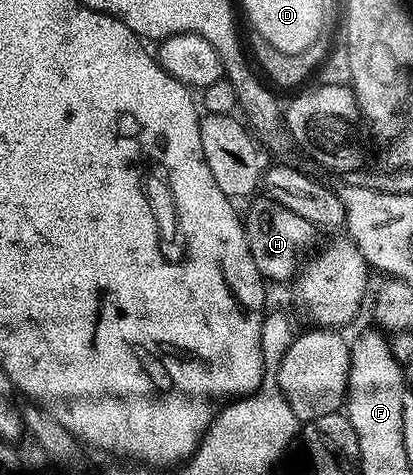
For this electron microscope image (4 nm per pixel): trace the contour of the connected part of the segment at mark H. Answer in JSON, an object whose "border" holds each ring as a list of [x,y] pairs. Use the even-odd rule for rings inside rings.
{"border":[[[269,197],[255,198],[250,212],[245,212],[246,240],[248,249],[252,253],[252,261],[256,261],[256,269],[261,273],[263,280],[274,283],[286,283],[297,276],[304,263],[306,250],[314,243],[316,228],[304,217],[284,209]]]}

